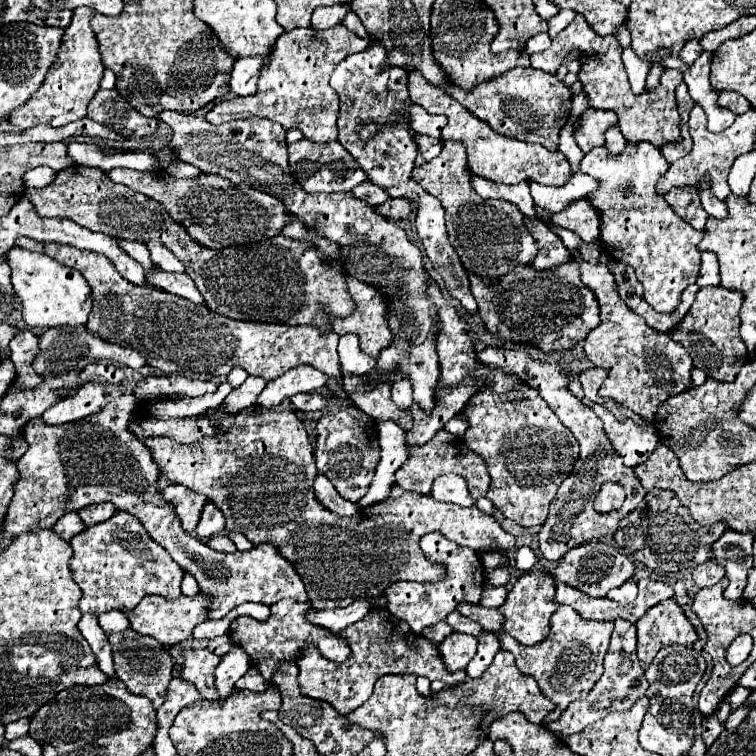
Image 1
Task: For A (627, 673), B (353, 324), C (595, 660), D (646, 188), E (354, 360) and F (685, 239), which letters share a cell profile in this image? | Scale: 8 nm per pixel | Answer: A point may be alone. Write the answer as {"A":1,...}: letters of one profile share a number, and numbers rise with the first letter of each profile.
{"A":1,"B":2,"C":3,"D":4,"E":5,"F":4}

